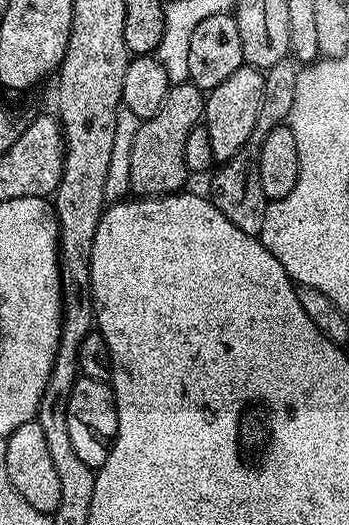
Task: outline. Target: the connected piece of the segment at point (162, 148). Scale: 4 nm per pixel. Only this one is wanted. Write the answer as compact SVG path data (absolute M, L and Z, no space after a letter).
M178 82L170 85L167 96L163 96L163 104L155 116L144 119L135 132L135 140L131 144L131 180L129 189L137 196L160 196L162 194L175 194L182 189L185 178L190 177L187 164L183 160L183 148L187 145L187 132L195 128L201 121L205 112L206 95L194 86L192 82Z

